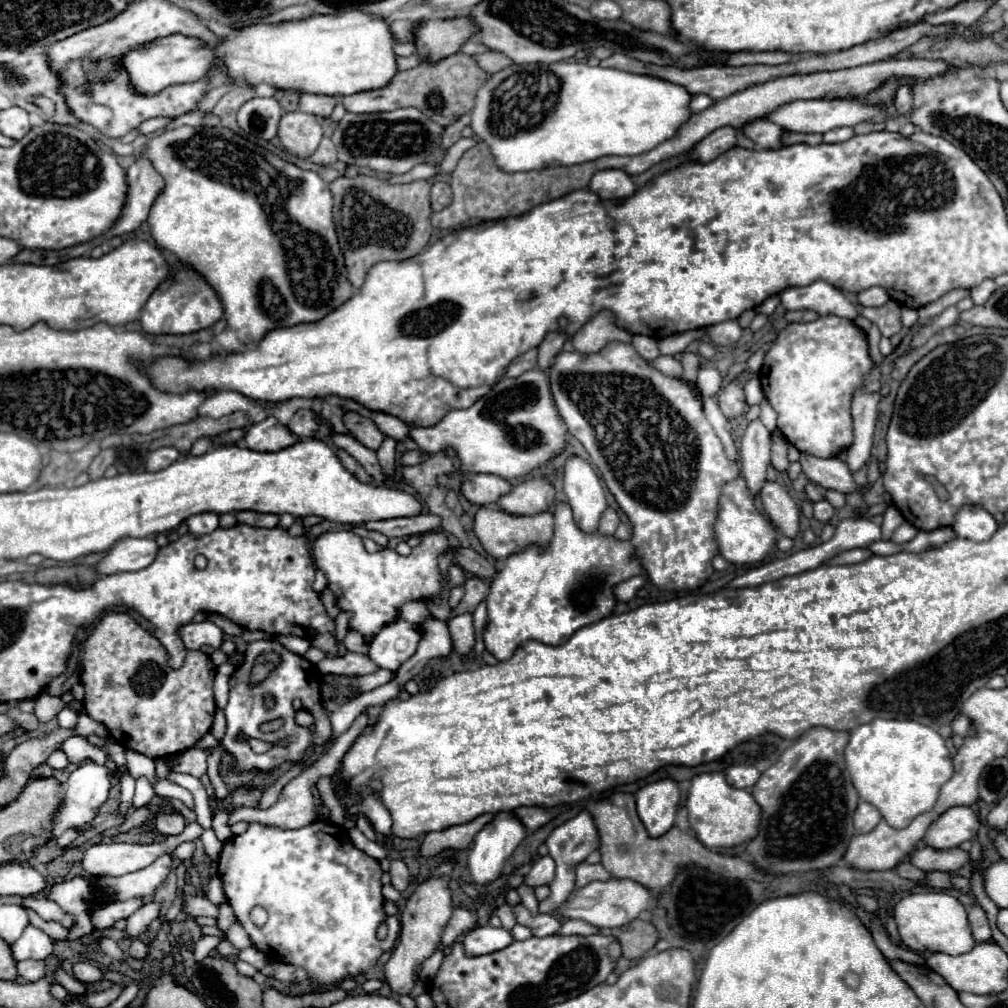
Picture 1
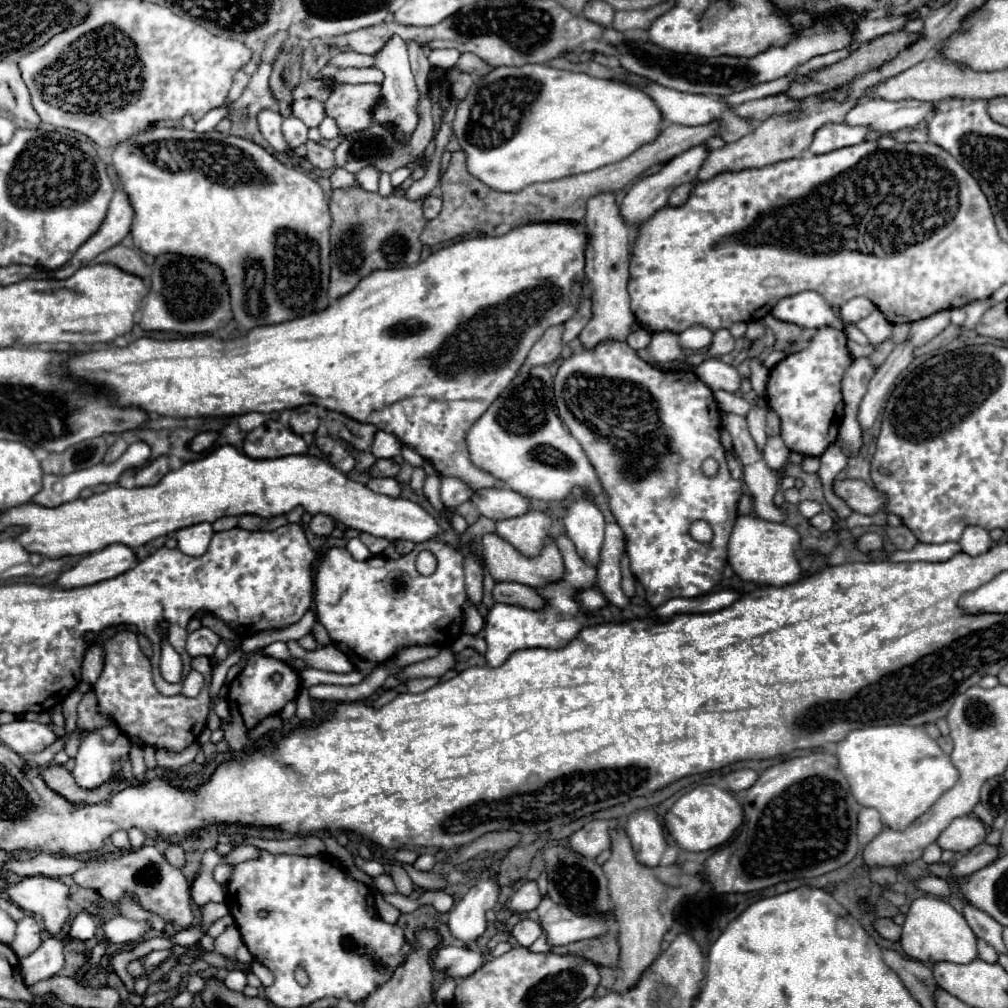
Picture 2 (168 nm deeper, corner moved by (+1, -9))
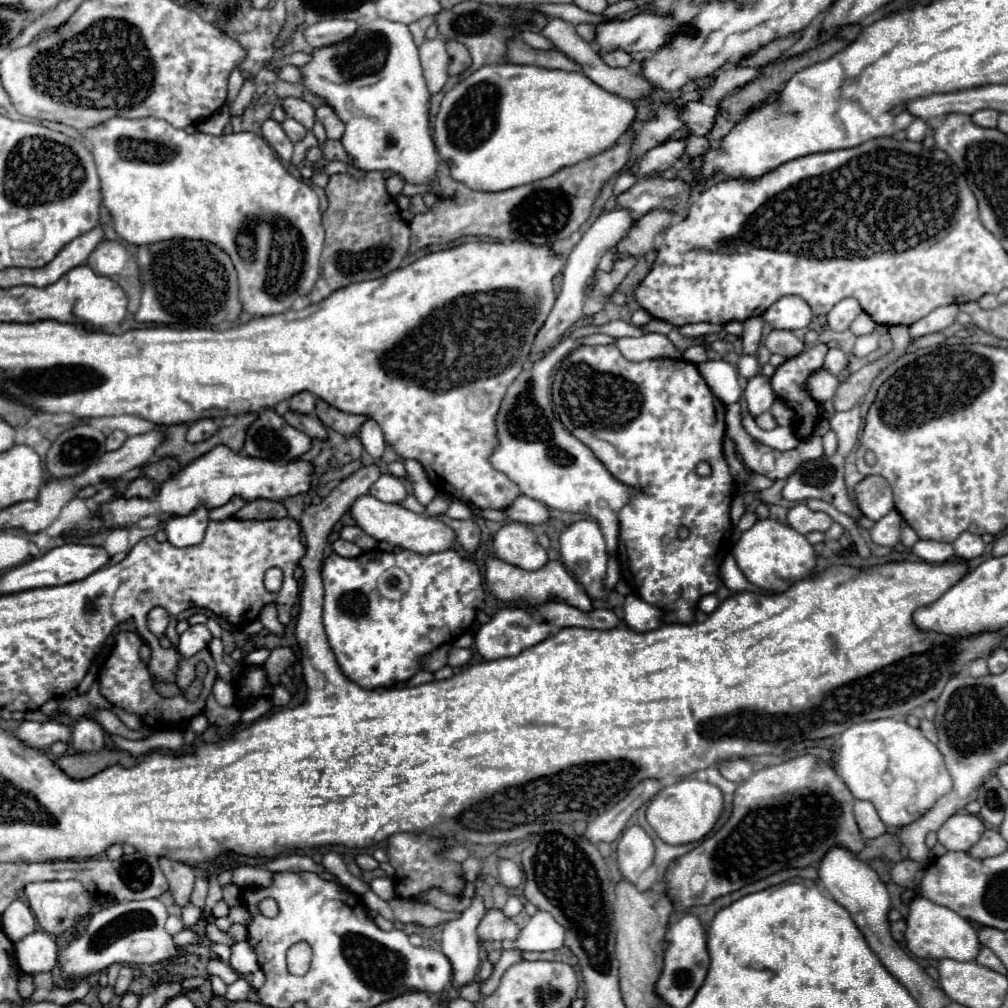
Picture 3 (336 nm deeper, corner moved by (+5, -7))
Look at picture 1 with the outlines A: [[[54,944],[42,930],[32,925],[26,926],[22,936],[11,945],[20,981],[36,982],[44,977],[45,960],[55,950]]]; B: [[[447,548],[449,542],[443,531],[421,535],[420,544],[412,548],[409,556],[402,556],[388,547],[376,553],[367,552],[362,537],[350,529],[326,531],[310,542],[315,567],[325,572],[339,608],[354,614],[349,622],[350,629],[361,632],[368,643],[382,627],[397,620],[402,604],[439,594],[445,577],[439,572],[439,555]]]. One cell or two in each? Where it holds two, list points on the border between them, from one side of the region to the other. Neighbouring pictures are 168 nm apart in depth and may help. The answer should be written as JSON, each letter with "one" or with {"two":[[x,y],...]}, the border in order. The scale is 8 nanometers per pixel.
{"A":{"two":[[17,961],[23,959],[44,961]]},"B":"one"}

